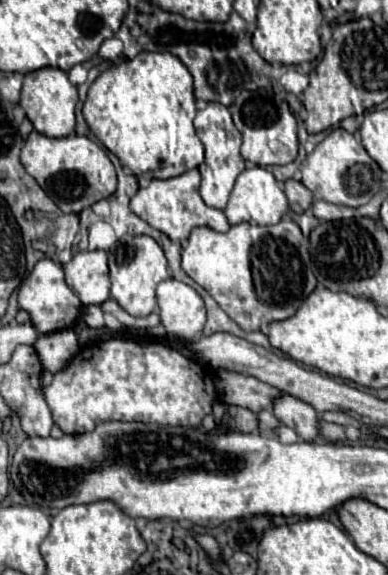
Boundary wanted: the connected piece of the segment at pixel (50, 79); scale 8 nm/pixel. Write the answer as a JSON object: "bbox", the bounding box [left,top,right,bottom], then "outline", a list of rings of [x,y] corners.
{"bbox":[21,67,77,137],"outline":[[[43,67],[31,71],[23,77],[21,87],[21,107],[25,109],[35,131],[49,137],[67,137],[75,131],[75,105],[77,105],[77,87],[69,81],[67,73],[57,67]]]}

